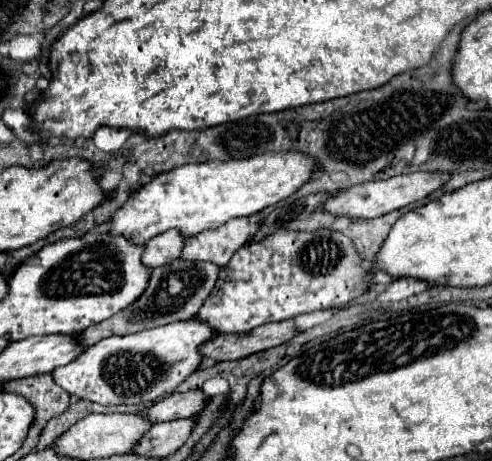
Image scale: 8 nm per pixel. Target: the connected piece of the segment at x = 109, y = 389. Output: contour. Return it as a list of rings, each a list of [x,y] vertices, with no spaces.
[[[203,320],[171,322],[151,330],[141,330],[127,336],[109,336],[87,348],[79,360],[57,368],[55,382],[69,394],[81,400],[91,400],[103,406],[143,406],[149,408],[157,400],[169,396],[185,378],[199,370],[203,362],[201,346],[213,340],[219,332]]]

